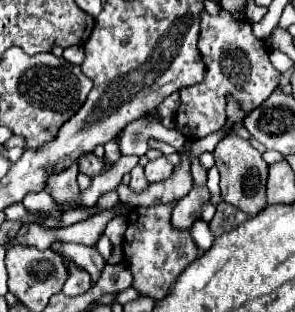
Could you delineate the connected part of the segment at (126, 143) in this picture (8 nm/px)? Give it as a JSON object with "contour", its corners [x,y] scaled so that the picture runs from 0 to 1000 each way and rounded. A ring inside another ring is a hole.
{"contour":[[[481,375],[481,381],[441,394],[441,407],[420,407],[420,420],[407,426],[407,484],[414,484],[414,497],[481,503],[508,478],[502,471],[508,439],[583,465],[597,484],[617,484],[624,452],[631,452],[631,439],[617,426],[603,426],[597,413],[563,413],[542,388],[495,394],[495,375]]]}

